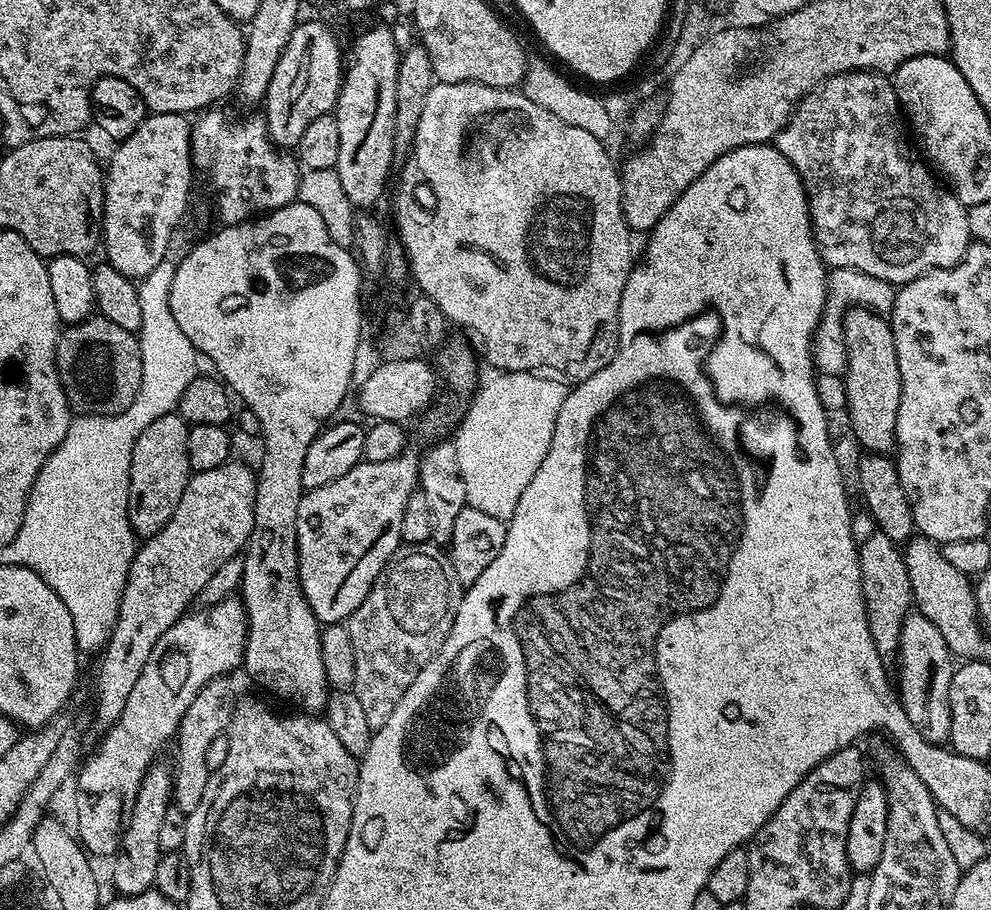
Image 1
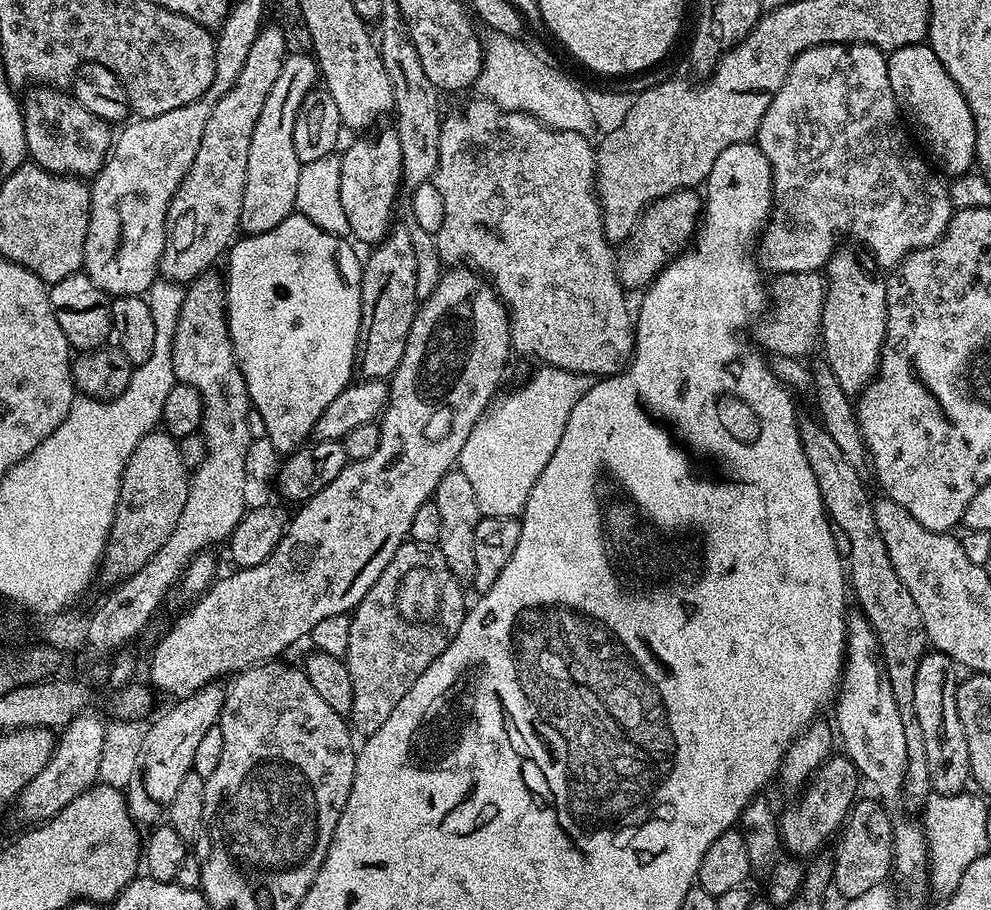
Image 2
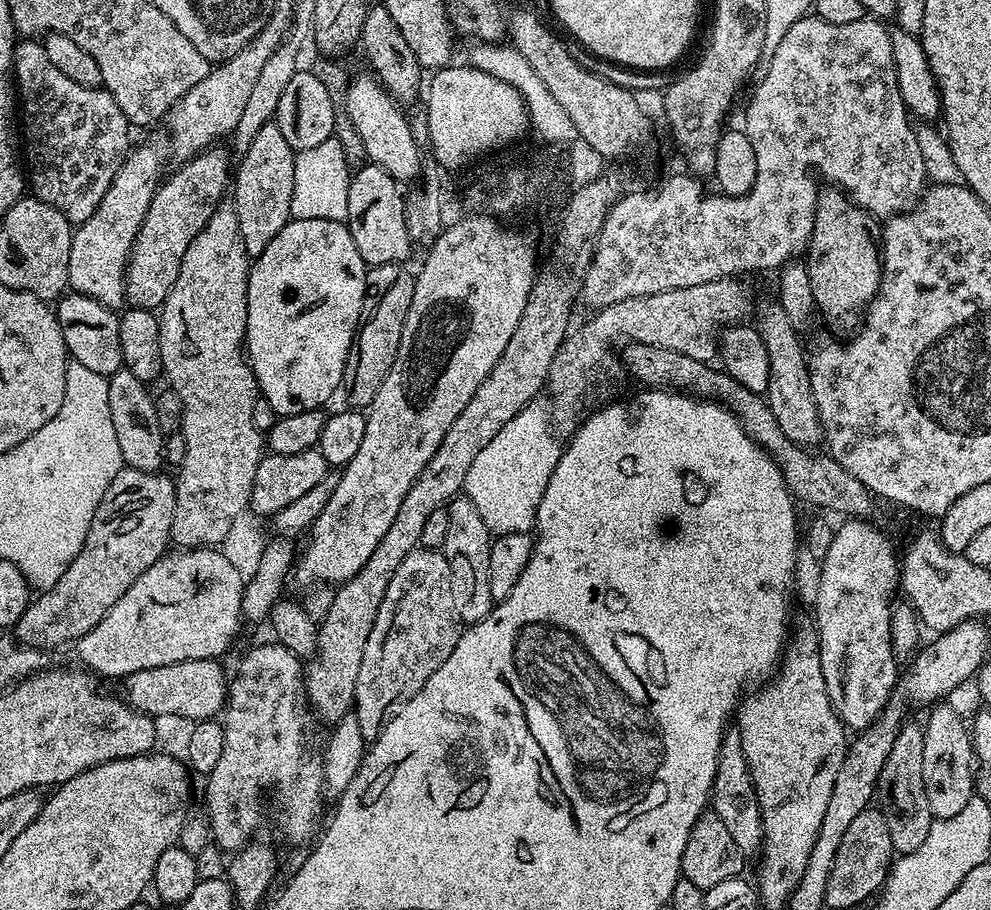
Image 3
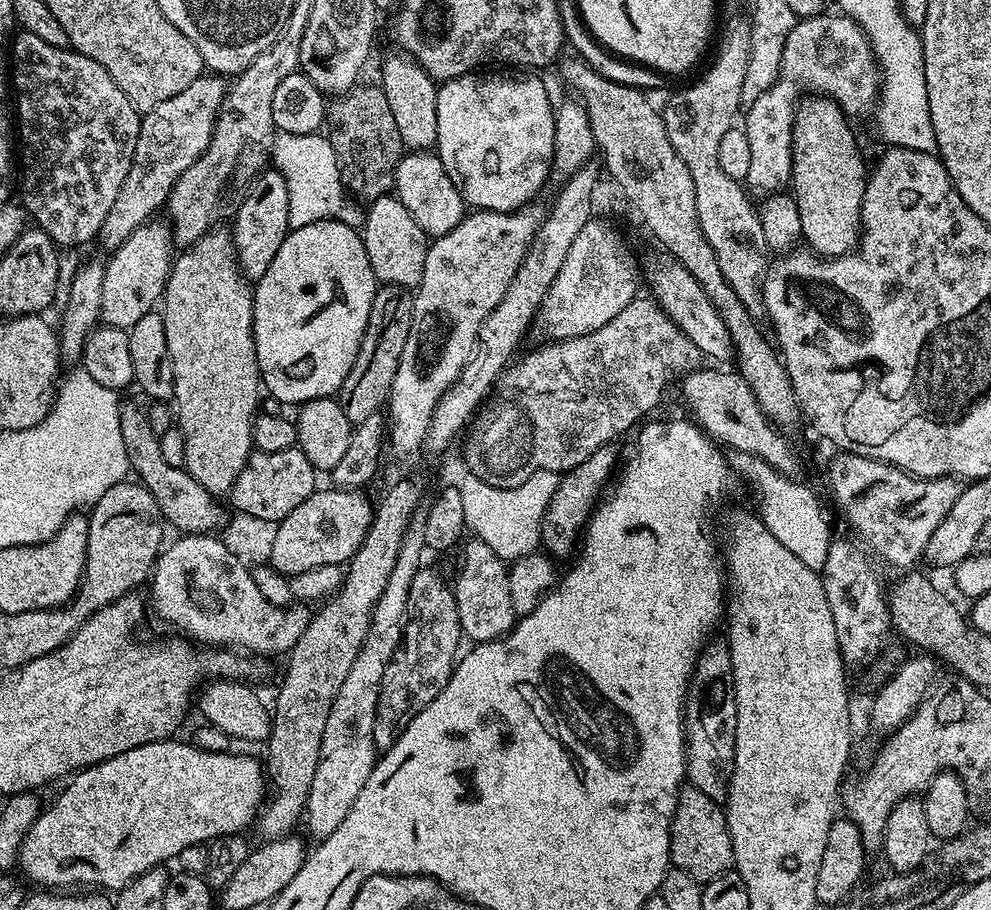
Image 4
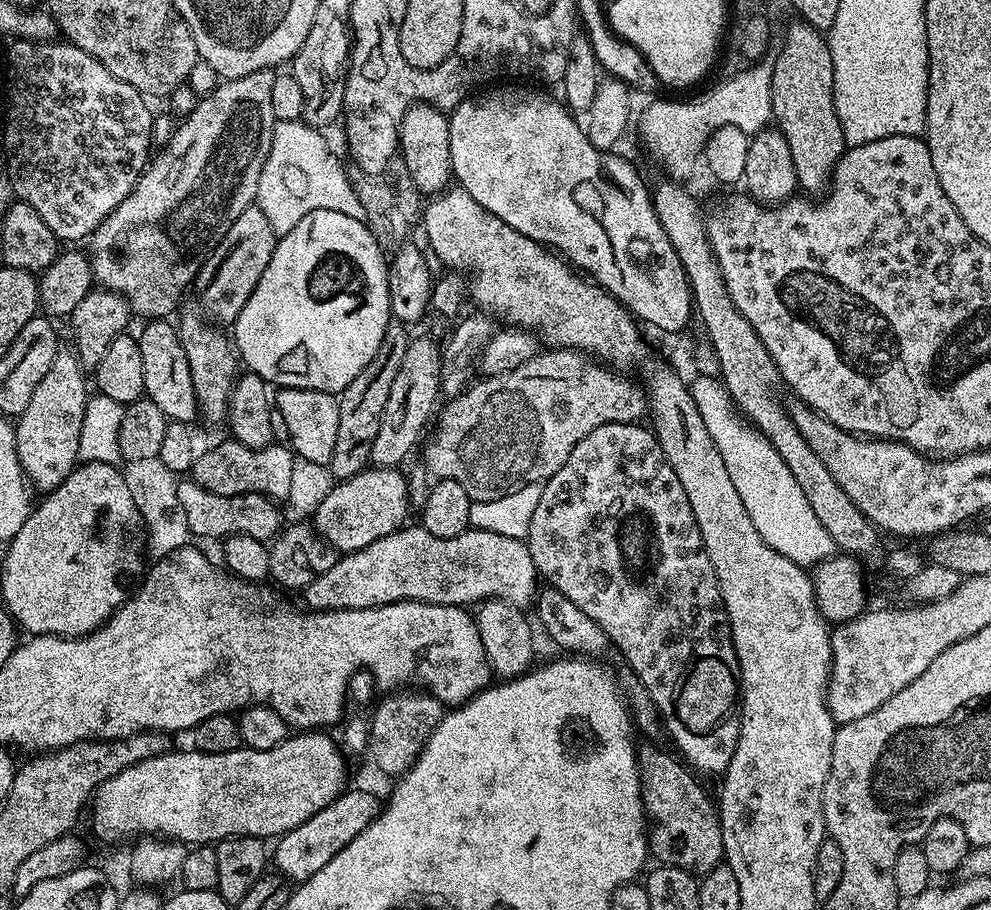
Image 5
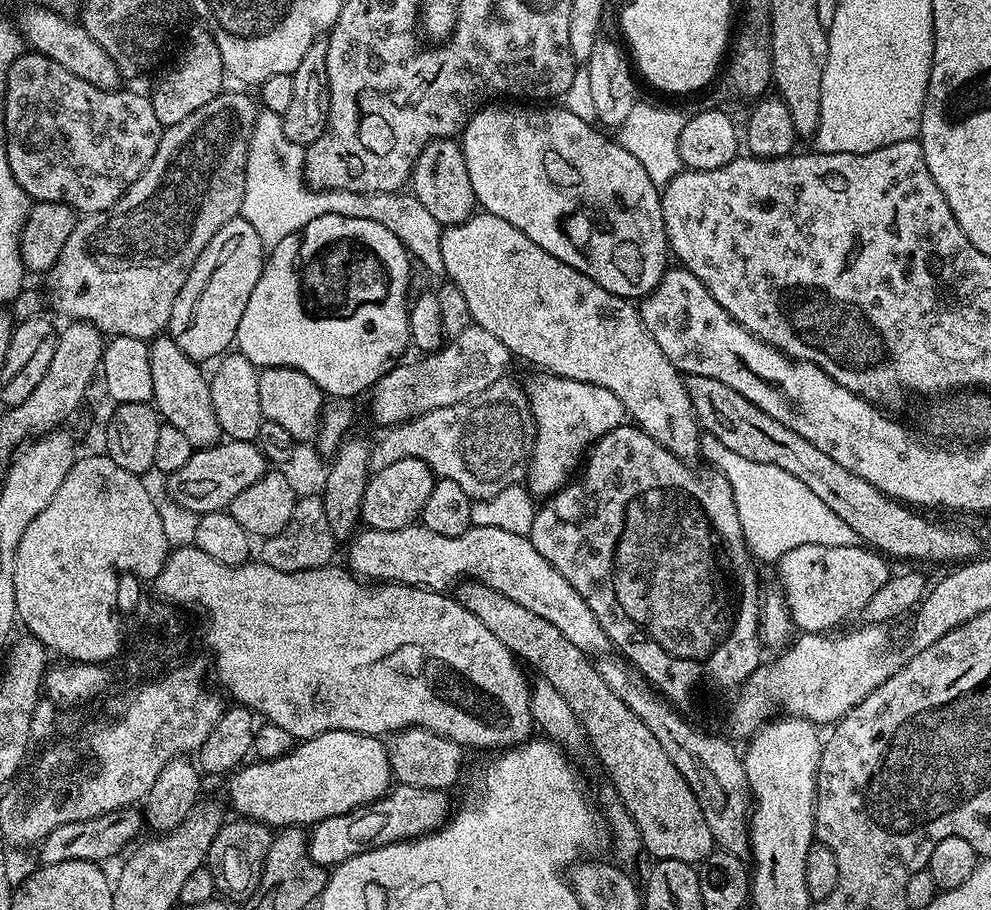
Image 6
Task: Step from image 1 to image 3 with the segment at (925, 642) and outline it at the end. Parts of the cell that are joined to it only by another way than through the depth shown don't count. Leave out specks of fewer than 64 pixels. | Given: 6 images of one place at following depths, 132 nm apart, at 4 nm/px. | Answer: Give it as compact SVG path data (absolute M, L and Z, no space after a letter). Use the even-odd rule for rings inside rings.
M940 702L931 709L928 720L923 721L924 745L922 746L922 778L926 778L926 798L930 798L930 810L937 820L954 818L965 809L974 797L974 749L969 725L948 702Z

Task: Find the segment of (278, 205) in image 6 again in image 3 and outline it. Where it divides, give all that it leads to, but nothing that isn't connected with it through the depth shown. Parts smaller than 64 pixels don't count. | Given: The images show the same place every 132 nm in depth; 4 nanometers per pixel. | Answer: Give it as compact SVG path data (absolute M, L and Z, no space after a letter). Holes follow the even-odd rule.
M333 138L321 142L310 150L297 152L294 162L294 198L290 202L292 219L326 218L327 220L347 221L348 191L351 181L346 150L340 139Z

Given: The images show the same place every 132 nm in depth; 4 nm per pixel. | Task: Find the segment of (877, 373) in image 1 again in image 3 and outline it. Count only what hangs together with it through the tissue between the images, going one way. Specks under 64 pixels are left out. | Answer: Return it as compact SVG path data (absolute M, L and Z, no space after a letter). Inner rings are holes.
M824 187L816 197L816 217L812 237L808 239L806 265L815 311L824 315L825 322L834 331L850 334L861 323L861 313L876 297L880 285L882 228L877 217L860 208L839 188Z

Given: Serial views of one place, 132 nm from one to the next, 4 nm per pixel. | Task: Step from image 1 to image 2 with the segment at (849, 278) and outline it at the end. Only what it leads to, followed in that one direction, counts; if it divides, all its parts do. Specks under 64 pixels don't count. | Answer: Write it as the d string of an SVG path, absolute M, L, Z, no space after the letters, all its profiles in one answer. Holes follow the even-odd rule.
M782 272L773 280L776 281L773 284L771 281L770 296L774 304L776 300L776 308L769 307L759 317L755 339L765 353L789 356L795 360L808 358L815 348L817 351L822 340L820 323L829 288L827 279L820 272Z

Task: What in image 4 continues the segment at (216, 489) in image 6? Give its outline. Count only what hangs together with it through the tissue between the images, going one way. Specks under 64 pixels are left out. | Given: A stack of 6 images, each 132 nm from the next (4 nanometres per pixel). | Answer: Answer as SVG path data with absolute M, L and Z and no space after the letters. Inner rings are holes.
M298 446L277 452L253 451L232 486L230 499L232 499L233 509L237 513L245 512L253 515L254 518L282 521L316 490L315 472L316 469Z

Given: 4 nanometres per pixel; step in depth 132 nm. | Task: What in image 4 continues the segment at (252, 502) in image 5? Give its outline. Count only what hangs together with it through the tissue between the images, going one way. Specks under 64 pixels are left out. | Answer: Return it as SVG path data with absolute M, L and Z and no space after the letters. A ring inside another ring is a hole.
M125 403L120 409L120 425L129 469L134 474L136 472L135 477L139 483L150 490L165 523L170 526L172 524L179 533L185 535L209 535L217 531L226 520L224 510L220 506L221 501L211 492L206 491L183 468L172 467L162 462L159 435L150 428L145 409Z

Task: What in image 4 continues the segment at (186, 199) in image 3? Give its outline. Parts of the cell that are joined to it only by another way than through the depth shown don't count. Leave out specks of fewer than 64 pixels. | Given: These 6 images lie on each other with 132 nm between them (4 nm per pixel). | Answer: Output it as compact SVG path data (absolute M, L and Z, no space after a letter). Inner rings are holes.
M153 218L138 226L138 230L134 230L134 234L107 257L102 278L100 320L109 328L130 329L138 318L161 303L174 259L174 232L167 223L159 224L158 221Z

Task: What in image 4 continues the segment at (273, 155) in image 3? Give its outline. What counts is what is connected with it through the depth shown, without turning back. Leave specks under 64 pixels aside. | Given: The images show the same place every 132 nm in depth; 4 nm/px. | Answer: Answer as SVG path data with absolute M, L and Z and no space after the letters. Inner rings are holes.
M265 170L253 180L251 188L244 195L242 206L236 212L230 231L232 246L236 249L236 262L241 273L249 281L260 280L262 274L266 274L270 262L274 262L274 254L278 254L278 246L282 246L290 231L286 180L282 178L280 172Z

